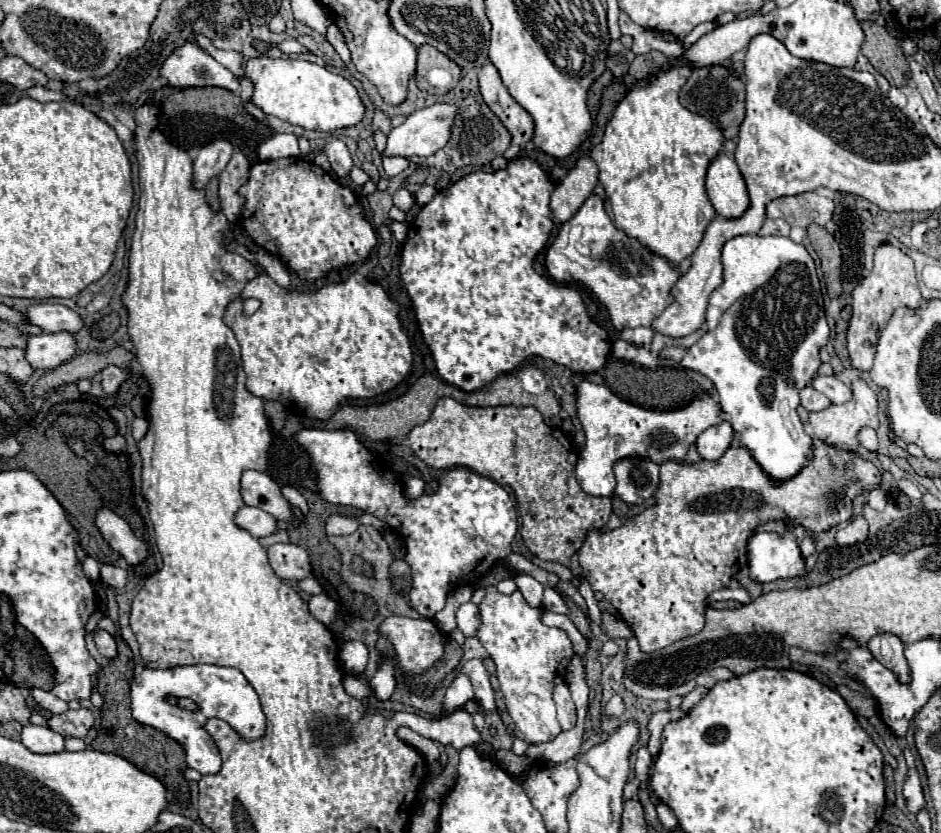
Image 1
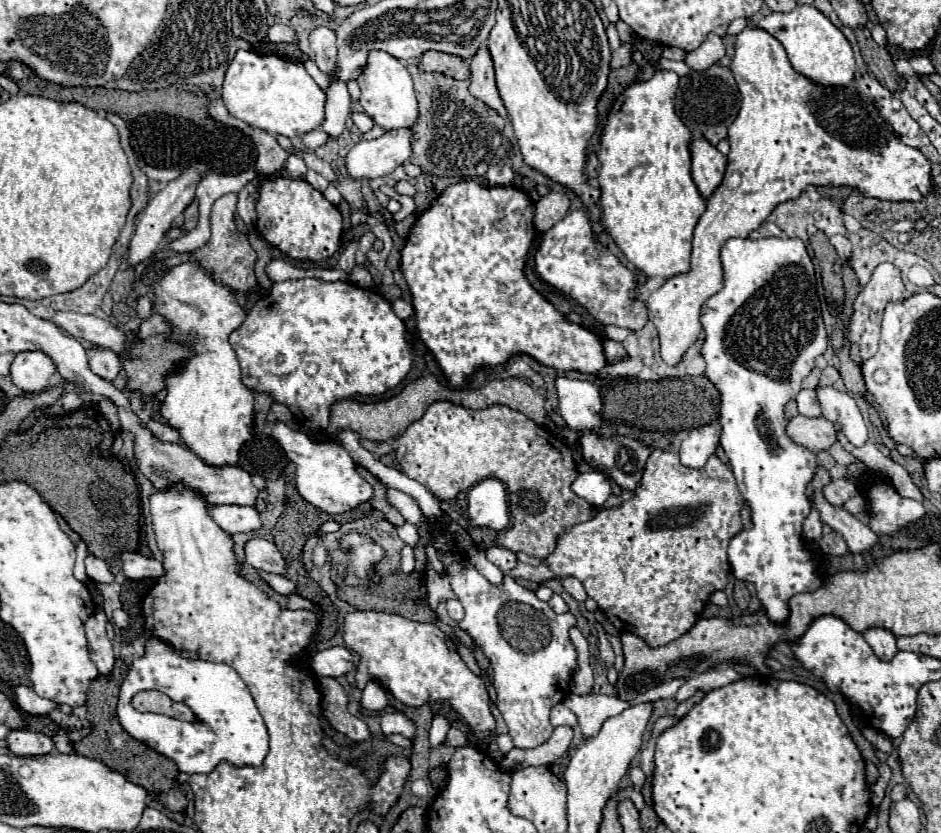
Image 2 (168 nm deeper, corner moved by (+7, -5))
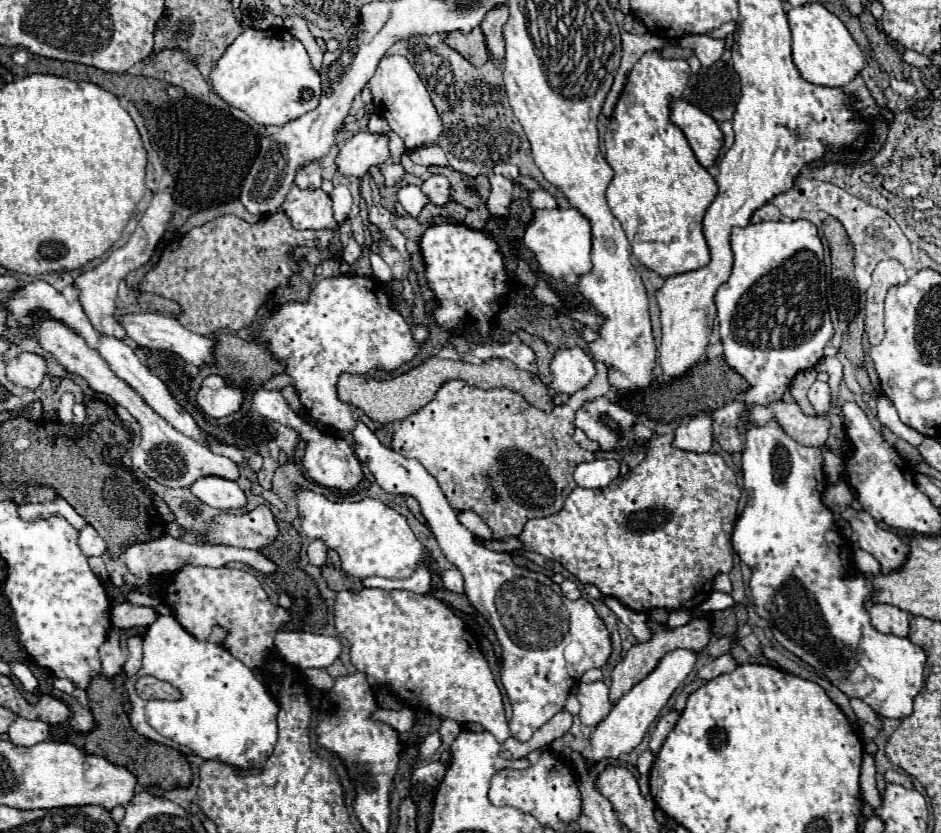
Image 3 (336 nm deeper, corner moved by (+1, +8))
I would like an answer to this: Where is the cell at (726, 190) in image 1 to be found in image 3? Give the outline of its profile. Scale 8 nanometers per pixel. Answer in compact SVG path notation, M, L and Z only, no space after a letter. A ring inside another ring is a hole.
M679 97L671 101L671 123L683 131L703 167L709 169L715 165L719 149L723 147L723 133L711 115L705 115L699 107Z

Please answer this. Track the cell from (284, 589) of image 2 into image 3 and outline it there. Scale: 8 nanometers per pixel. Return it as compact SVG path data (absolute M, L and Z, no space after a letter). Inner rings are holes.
M163 535L155 541L149 543L135 543L125 551L125 563L127 569L143 579L149 577L157 577L161 573L175 573L185 565L205 565L205 567L225 567L231 561L239 561L239 563L247 563L253 569L261 571L261 573L273 573L277 567L273 561L269 561L267 557L263 557L257 551L249 551L249 549L239 549L239 547L225 547L225 545L197 545L197 543L185 543L181 539L175 539L171 535Z

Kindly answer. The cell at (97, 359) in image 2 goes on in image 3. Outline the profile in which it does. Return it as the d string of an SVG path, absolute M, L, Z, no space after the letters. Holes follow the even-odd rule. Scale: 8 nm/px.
M173 187L165 189L163 193L157 193L153 199L151 199L151 205L147 207L147 211L143 213L137 229L133 231L131 239L125 243L125 247L119 247L115 251L111 251L111 255L101 261L97 267L89 269L89 271L83 271L81 275L77 275L73 279L73 285L77 287L79 291L79 301L85 309L85 313L89 315L91 323L97 327L97 331L105 333L105 335L113 335L117 339L123 339L125 337L125 329L121 327L121 323L115 319L115 297L117 297L117 285L119 281L133 269L145 265L151 255L153 255L153 249L157 247L159 239L163 237L169 221L171 221L171 209L175 205L175 199L173 199Z

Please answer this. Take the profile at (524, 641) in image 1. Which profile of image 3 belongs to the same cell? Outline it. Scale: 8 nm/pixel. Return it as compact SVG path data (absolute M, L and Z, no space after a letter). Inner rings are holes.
M357 421L351 435L355 439L359 461L373 473L375 481L387 493L411 495L421 503L421 511L427 525L433 529L441 551L465 579L465 593L471 605L493 625L503 647L501 683L513 707L509 731L515 739L529 741L537 727L563 711L571 687L577 685L585 671L607 665L613 647L603 619L587 599L567 599L551 577L517 567L511 555L495 553L475 543L473 533L457 521L457 513L447 503L437 481L419 461L383 447L375 433L361 421Z

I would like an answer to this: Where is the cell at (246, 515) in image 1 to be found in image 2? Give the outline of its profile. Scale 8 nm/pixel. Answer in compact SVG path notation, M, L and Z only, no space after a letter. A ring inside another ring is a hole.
M215 506L211 508L211 518L231 536L261 528L259 512L251 506Z

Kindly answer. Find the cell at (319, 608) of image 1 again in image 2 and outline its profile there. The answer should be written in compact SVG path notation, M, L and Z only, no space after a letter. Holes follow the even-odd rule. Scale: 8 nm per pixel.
M291 594L291 596L289 596L289 604L287 604L287 608L291 608L291 610L313 610L315 604L313 604L311 600L299 596L299 594Z

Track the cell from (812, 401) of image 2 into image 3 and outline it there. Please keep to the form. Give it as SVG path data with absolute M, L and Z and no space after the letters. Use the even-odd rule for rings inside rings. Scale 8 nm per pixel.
M815 381L807 393L809 403L813 405L813 409L817 411L817 415L825 415L831 409L831 389L827 383Z

